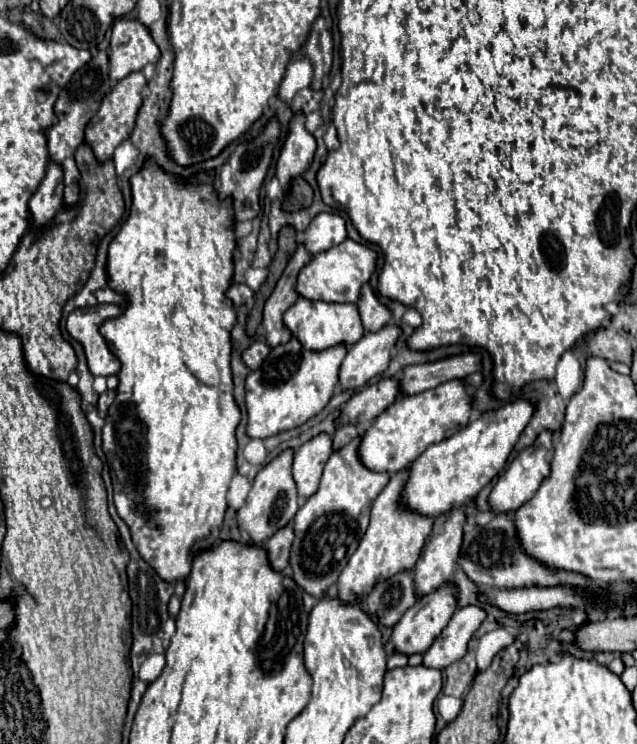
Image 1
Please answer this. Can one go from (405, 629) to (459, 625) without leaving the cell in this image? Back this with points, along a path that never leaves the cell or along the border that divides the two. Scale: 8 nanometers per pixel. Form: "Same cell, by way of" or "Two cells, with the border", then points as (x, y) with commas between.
Two cells, with the border (424, 653), (442, 633), (442, 630), (448, 625), (450, 618), (452, 618), (457, 609)

